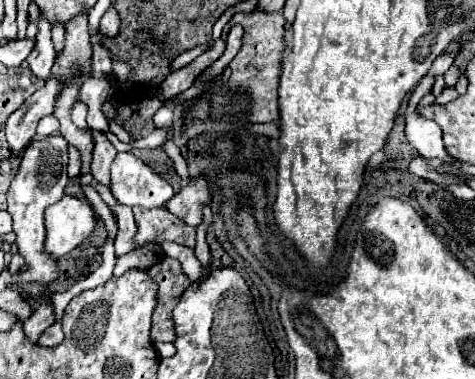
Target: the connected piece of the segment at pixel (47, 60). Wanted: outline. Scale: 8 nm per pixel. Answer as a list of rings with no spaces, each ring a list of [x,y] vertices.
[[[40,21],[40,33],[36,35],[36,49],[26,59],[30,71],[40,79],[50,77],[50,69],[52,69],[54,59],[56,59],[50,33],[52,33],[50,25],[46,25],[46,21]]]

